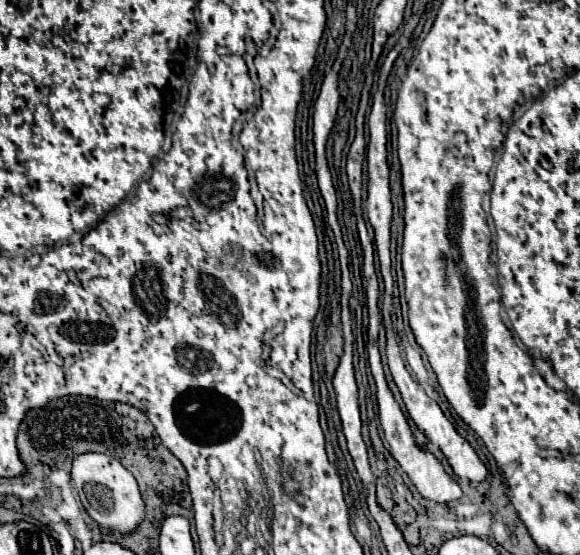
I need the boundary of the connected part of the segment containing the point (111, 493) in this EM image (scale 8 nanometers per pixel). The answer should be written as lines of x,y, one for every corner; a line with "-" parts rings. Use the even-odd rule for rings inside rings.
99,452
79,454
73,458
71,480
79,494
81,504
85,506
89,516
97,524
101,524
101,528
133,532
137,524
143,520
143,500
137,488
137,480
127,468
123,468
123,464
117,458

